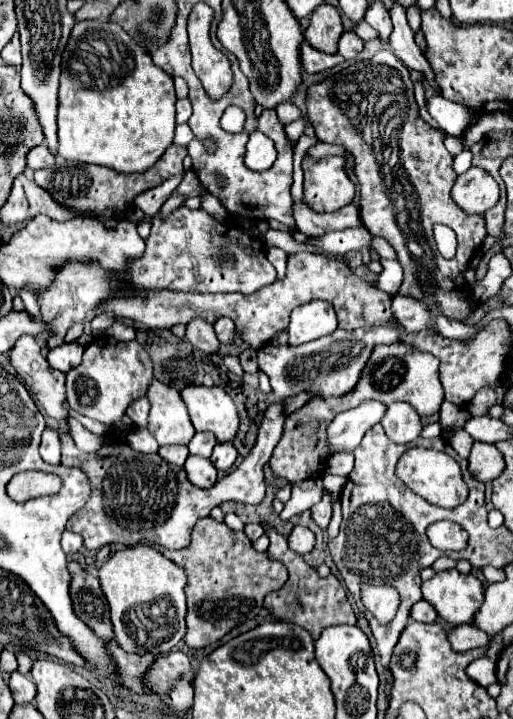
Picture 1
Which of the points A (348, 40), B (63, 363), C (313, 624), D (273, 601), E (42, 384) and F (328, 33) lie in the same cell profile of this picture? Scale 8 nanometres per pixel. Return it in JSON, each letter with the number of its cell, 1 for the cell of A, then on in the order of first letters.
{"A":1,"B":2,"C":3,"D":3,"E":4,"F":5}

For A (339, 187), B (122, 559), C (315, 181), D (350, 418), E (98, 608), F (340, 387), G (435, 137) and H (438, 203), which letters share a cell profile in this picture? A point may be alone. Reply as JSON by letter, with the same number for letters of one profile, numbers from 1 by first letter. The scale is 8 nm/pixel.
{"A":1,"B":2,"C":1,"D":3,"E":4,"F":5,"G":6,"H":6}

